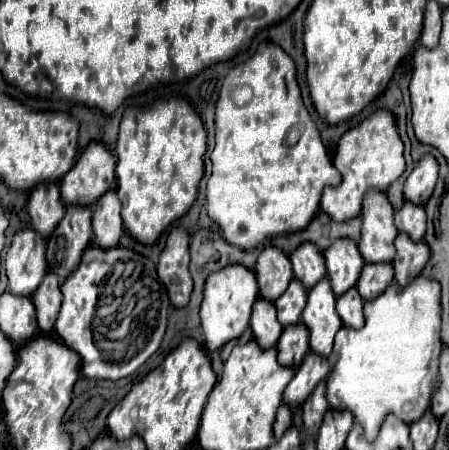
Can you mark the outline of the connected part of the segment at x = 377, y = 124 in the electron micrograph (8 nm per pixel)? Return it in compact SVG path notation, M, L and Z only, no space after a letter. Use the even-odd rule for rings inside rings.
M378 110L360 126L348 130L340 138L340 144L334 156L334 166L342 174L342 184L336 188L324 188L322 210L330 218L336 218L336 222L346 222L360 214L360 206L366 190L370 188L376 188L382 192L388 190L390 184L396 182L406 168L404 144L398 136L394 116L388 110Z

